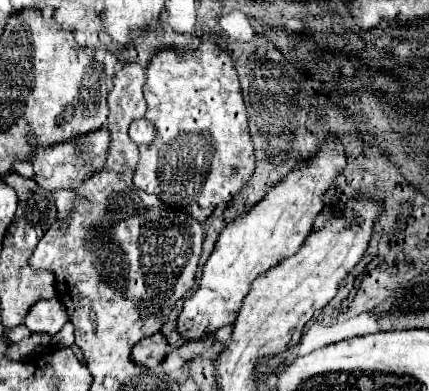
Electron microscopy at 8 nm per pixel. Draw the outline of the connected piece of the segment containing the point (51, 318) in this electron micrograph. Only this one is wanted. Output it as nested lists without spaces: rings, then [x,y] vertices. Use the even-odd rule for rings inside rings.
[[[56,296],[48,300],[38,300],[24,318],[24,324],[32,332],[46,332],[46,334],[56,334],[66,322],[68,322],[66,308]]]

